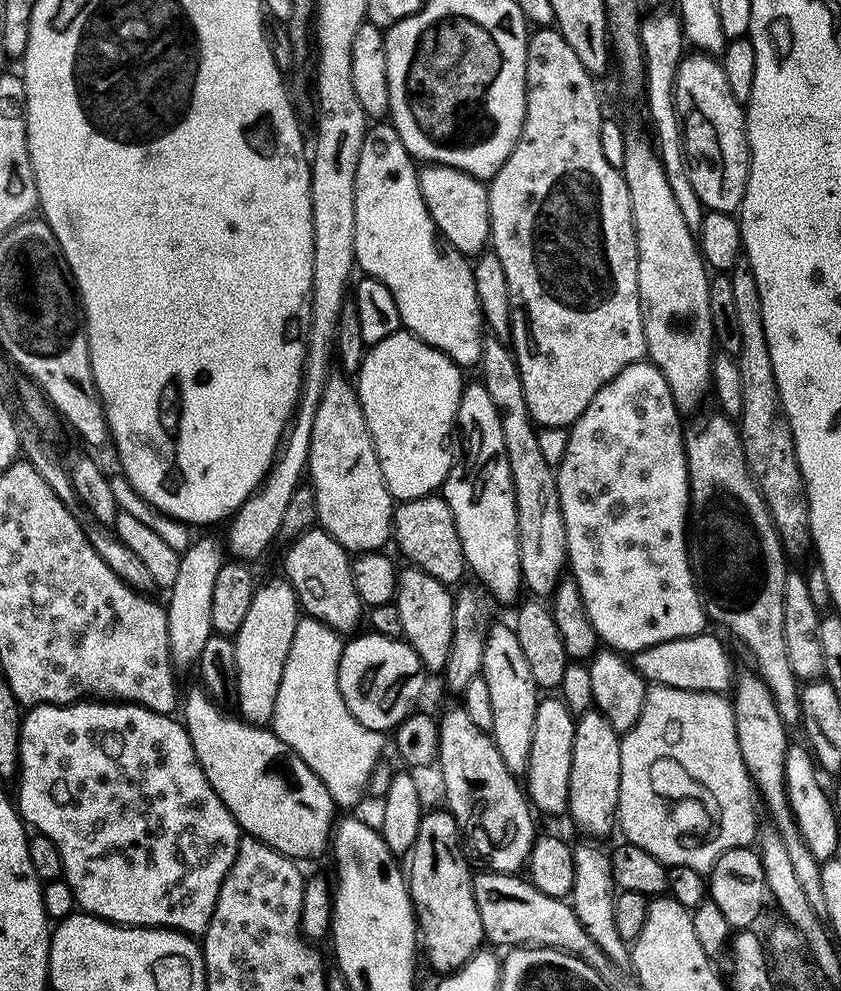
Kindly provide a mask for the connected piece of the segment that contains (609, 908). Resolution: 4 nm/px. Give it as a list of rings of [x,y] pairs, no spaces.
[[[584,842],[576,844],[572,849],[574,854],[574,886],[570,903],[578,922],[582,922],[582,930],[594,938],[596,945],[610,958],[610,962],[617,966],[624,966],[630,960],[630,945],[618,935],[614,923],[614,902],[616,901],[617,887],[612,873],[612,857],[607,851],[599,848],[599,843]]]

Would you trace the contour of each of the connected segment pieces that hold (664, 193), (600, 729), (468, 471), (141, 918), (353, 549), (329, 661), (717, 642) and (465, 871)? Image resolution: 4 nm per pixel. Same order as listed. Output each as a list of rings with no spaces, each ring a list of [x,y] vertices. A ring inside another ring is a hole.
[[[634,134],[626,135],[626,162],[622,169],[624,181],[630,190],[630,206],[632,207],[632,225],[636,228],[636,249],[638,250],[638,294],[640,295],[640,309],[642,310],[642,326],[646,334],[646,346],[648,347],[646,356],[651,363],[656,365],[658,370],[666,378],[670,386],[670,394],[674,398],[677,410],[682,414],[692,412],[704,400],[704,395],[709,395],[712,383],[712,358],[714,355],[714,337],[712,335],[712,323],[710,322],[710,294],[708,286],[710,283],[710,272],[704,263],[698,247],[697,237],[686,226],[686,218],[682,218],[682,210],[678,210],[678,202],[674,199],[674,193],[670,190],[670,182],[666,182],[666,170],[662,166],[659,155],[651,139],[643,140]]]
[[[595,710],[586,711],[576,716],[574,730],[574,754],[570,757],[570,794],[568,795],[567,815],[585,832],[585,837],[600,838],[608,836],[617,827],[616,811],[618,810],[618,790],[622,774],[622,750],[620,749],[621,733],[616,732],[606,722],[606,718]]]
[[[482,382],[465,383],[464,391],[460,394],[460,405],[458,406],[458,414],[456,415],[456,428],[458,436],[460,432],[460,456],[458,455],[452,461],[452,468],[448,472],[442,485],[442,495],[444,501],[450,506],[450,510],[454,514],[454,526],[458,526],[458,538],[462,538],[462,554],[464,555],[464,563],[467,571],[472,572],[481,580],[479,583],[483,589],[495,600],[502,604],[512,603],[522,592],[522,581],[520,579],[520,559],[518,558],[518,510],[516,509],[516,495],[514,494],[514,486],[512,485],[512,475],[510,474],[510,462],[506,458],[506,438],[502,438],[502,422],[498,418],[498,410],[494,410],[494,402],[490,398],[490,393],[486,391],[486,386]]]
[[[85,698],[74,704],[38,704],[29,707],[20,722],[20,785],[16,788],[16,796],[14,792],[14,800],[25,825],[32,827],[33,824],[36,827],[33,829],[39,835],[50,838],[50,842],[58,846],[64,867],[62,879],[70,886],[77,905],[88,915],[108,920],[111,924],[126,924],[133,928],[172,928],[196,938],[208,928],[214,906],[218,902],[218,890],[222,890],[222,882],[238,854],[242,833],[230,810],[226,810],[222,798],[218,798],[210,782],[206,782],[206,774],[196,761],[194,746],[183,723],[179,719],[172,719],[176,718],[152,712],[139,704],[101,702],[96,698]]]
[[[329,375],[324,384],[322,400],[318,402],[318,412],[314,414],[314,430],[310,434],[306,476],[318,502],[316,518],[319,527],[333,536],[345,551],[349,554],[374,552],[383,549],[384,543],[389,543],[392,534],[394,497],[384,481],[376,447],[366,426],[366,418],[362,414],[360,396],[356,393],[353,381],[347,375]]]
[[[302,618],[294,630],[294,642],[290,642],[290,654],[286,654],[286,670],[282,670],[282,682],[278,686],[278,698],[274,702],[274,714],[270,721],[271,731],[275,732],[286,746],[294,749],[322,778],[326,790],[330,790],[334,803],[344,810],[352,810],[352,807],[364,796],[368,783],[372,780],[372,771],[384,752],[385,733],[375,732],[366,726],[362,726],[346,710],[346,702],[342,702],[342,694],[338,690],[338,666],[342,658],[342,650],[346,646],[341,633],[336,632],[330,626],[326,626],[321,620]]]
[[[703,632],[684,639],[671,639],[657,646],[648,647],[633,655],[632,665],[647,683],[670,686],[674,689],[690,689],[692,692],[725,693],[734,682],[734,671],[721,640]]]
[[[425,811],[421,815],[418,838],[410,853],[412,865],[406,868],[406,879],[423,951],[424,948],[428,951],[440,974],[457,972],[475,952],[481,951],[485,943],[478,902],[474,902],[474,872],[468,869],[463,851],[460,827],[451,812]]]

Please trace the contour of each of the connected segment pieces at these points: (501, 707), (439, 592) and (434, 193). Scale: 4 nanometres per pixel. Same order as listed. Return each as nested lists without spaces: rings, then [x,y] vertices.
[[[489,623],[482,650],[480,675],[490,689],[490,703],[494,709],[494,726],[490,735],[498,746],[498,754],[502,754],[506,770],[513,774],[527,773],[530,742],[534,742],[534,714],[538,703],[538,689],[534,674],[530,674],[530,666],[522,654],[522,645],[518,643],[516,629],[511,623]]]
[[[404,566],[396,577],[398,614],[402,617],[403,639],[418,654],[429,673],[443,673],[450,658],[450,646],[454,634],[454,596],[449,585],[430,578],[421,568]]]
[[[429,163],[419,169],[420,189],[422,190],[422,202],[426,202],[426,210],[434,222],[437,233],[451,247],[456,248],[465,258],[475,258],[489,247],[492,234],[490,222],[490,206],[488,205],[488,190],[485,181],[476,179],[475,176],[466,174],[457,168],[451,168],[445,164]]]

